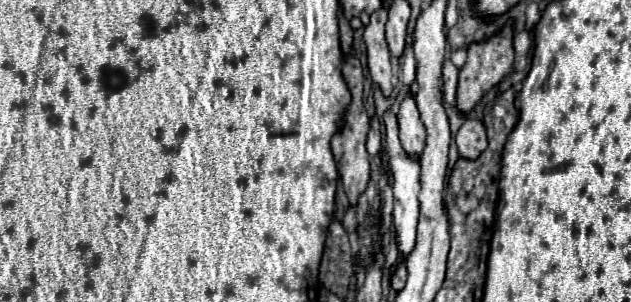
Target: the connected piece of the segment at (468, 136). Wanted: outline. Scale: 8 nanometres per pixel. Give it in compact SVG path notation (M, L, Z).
M468 117L468 119L464 121L464 125L460 127L458 135L456 135L456 145L458 145L460 157L470 159L470 161L478 159L480 153L488 147L484 125L482 125L478 119Z

